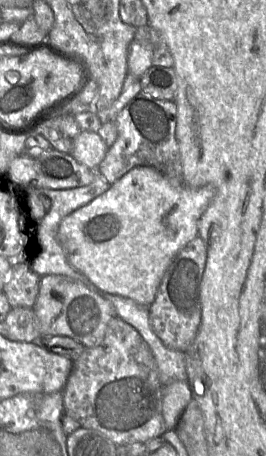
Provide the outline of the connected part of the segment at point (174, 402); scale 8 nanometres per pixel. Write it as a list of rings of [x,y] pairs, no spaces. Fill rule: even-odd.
[[[172,381],[163,387],[162,416],[167,430],[174,430],[178,420],[192,399],[187,381]]]

